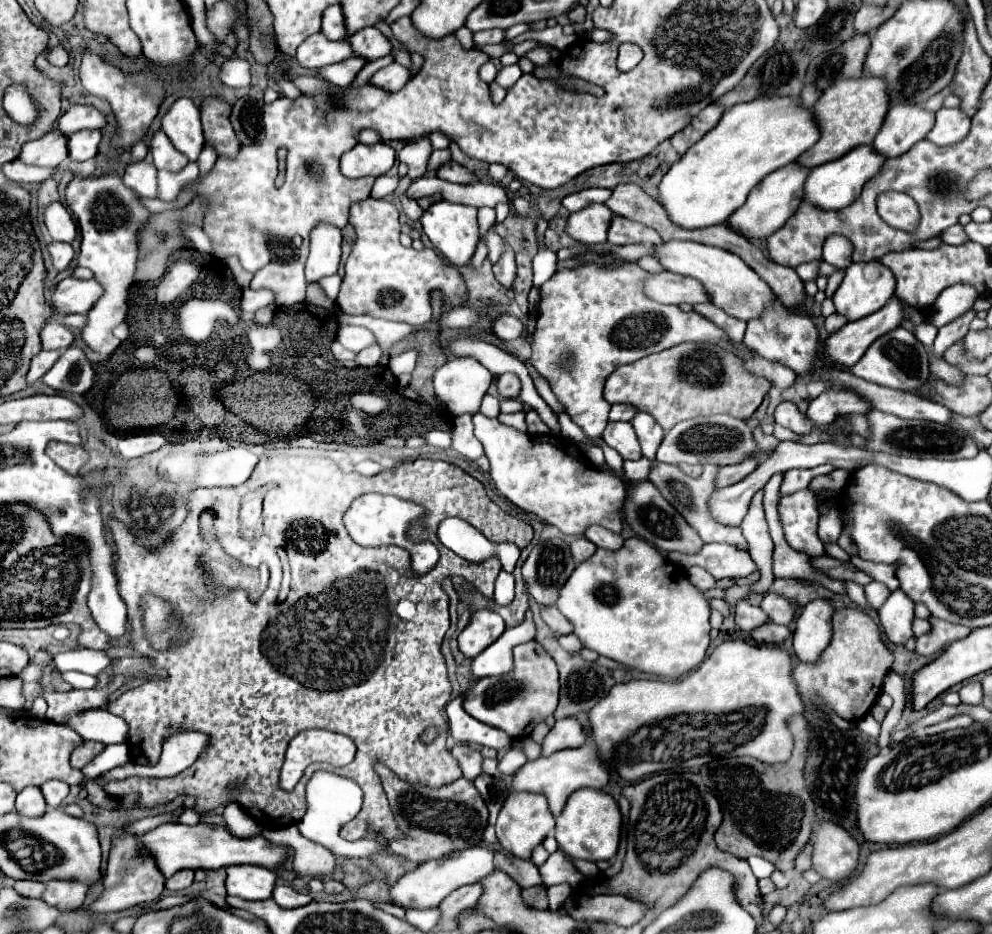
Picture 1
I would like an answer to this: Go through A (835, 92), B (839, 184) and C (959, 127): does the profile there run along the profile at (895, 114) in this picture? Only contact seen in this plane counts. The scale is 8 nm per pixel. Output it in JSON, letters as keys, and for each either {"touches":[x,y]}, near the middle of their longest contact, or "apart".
{"A":{"touches":[880,126]},"B":{"touches":[877,151]},"C":{"touches":[932,126]}}

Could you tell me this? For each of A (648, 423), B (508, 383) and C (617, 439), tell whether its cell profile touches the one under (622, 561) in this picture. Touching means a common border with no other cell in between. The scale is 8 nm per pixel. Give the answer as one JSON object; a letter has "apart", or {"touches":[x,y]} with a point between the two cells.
{"A":"apart","B":"apart","C":"apart"}

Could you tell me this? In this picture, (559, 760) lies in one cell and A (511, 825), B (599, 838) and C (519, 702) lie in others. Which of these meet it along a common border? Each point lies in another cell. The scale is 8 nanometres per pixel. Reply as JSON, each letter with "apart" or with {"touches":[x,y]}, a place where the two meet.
{"A":{"touches":[542,795]},"B":{"touches":[575,791]},"C":"apart"}

